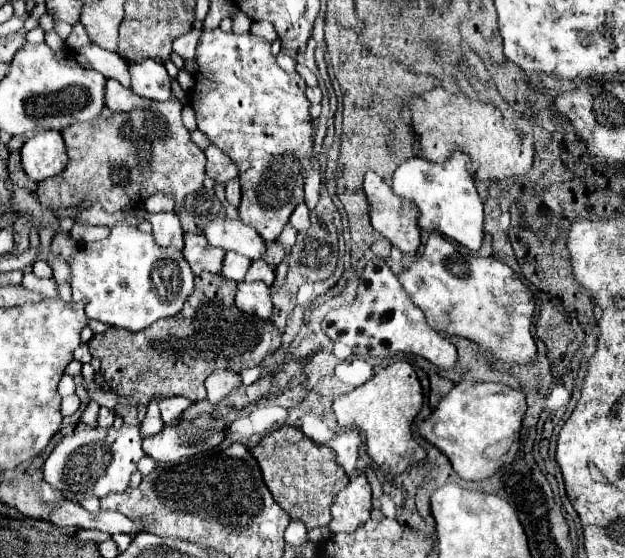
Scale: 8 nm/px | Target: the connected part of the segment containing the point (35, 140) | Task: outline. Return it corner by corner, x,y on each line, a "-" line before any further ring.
38,131
22,145
20,153
26,175
36,183
56,177
68,163
60,131

